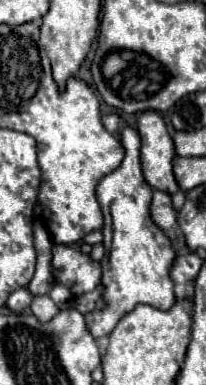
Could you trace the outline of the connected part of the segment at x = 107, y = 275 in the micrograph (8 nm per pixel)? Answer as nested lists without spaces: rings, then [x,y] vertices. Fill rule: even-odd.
[[[124,127],[120,133],[120,143],[124,147],[124,159],[120,167],[102,177],[96,187],[96,199],[104,213],[102,233],[110,265],[108,271],[104,271],[102,275],[102,299],[108,305],[104,311],[92,311],[85,315],[86,327],[92,337],[112,333],[116,323],[140,303],[148,303],[158,309],[170,309],[176,301],[172,291],[172,279],[168,275],[174,261],[174,251],[170,239],[150,219],[152,187],[142,177],[138,131],[132,127]]]

